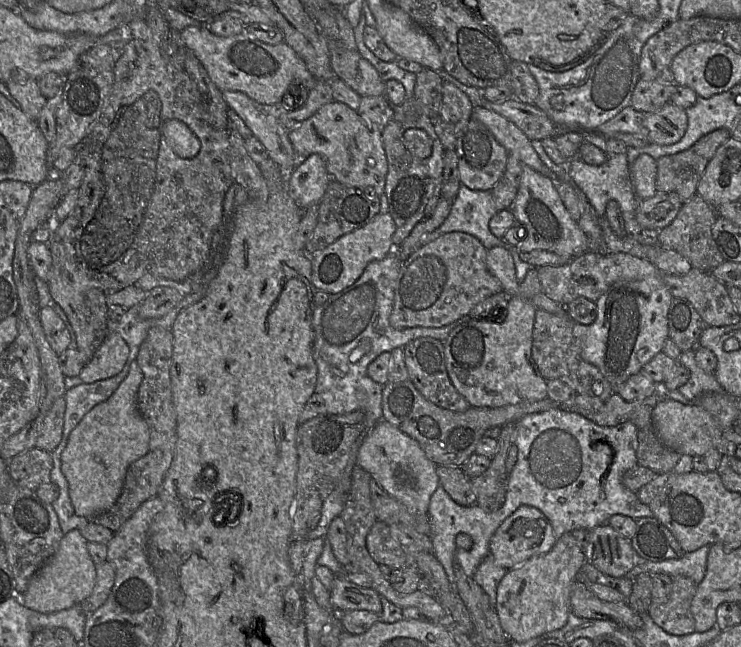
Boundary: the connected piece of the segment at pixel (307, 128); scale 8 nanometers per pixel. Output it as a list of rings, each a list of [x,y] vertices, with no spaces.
[[[334,100],[322,106],[314,115],[290,130],[288,137],[299,159],[305,159],[312,154],[322,156],[332,180],[360,189],[370,196],[384,195],[388,164],[381,139],[381,129],[362,118],[356,110]]]

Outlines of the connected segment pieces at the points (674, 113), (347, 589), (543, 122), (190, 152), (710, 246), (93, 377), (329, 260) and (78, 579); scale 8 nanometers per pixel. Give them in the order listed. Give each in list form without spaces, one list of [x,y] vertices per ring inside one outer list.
[[[669,102],[657,111],[645,114],[642,125],[649,132],[649,143],[671,145],[684,136],[688,119],[685,109]]]
[[[335,575],[329,593],[333,610],[338,614],[351,610],[367,610],[378,616],[381,613],[381,596],[373,588],[358,586]]]
[[[483,96],[475,105],[481,105],[509,119],[515,123],[531,141],[541,141],[548,137],[555,138],[563,132],[579,131],[561,128],[536,105],[523,103],[515,97],[504,102],[492,102]]]
[[[168,120],[162,132],[168,145],[180,158],[193,158],[199,153],[200,141],[185,123]]]
[[[696,194],[684,202],[675,219],[659,231],[658,245],[676,251],[688,259],[693,268],[711,274],[725,261],[712,237],[711,229],[717,217],[714,208]]]
[[[120,334],[108,335],[81,370],[79,377],[82,383],[93,383],[115,376],[124,368],[129,354],[129,347]]]
[[[389,213],[378,214],[367,225],[354,230],[318,251],[311,257],[312,284],[318,290],[337,294],[351,286],[362,275],[366,266],[384,259],[393,249],[393,235],[396,224]]]
[[[79,530],[64,534],[56,552],[31,577],[27,590],[18,596],[22,604],[40,613],[54,613],[81,604],[89,597],[96,581],[96,565],[88,552],[87,542]]]

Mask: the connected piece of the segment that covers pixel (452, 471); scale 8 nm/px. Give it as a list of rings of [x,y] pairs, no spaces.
[[[437,465],[437,475],[440,486],[442,486],[449,496],[461,506],[473,506],[477,504],[470,478],[466,476],[459,467]]]

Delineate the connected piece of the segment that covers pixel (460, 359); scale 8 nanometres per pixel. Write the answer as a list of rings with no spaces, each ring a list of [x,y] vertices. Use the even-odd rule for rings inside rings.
[[[532,267],[520,283],[516,295],[509,297],[506,309],[499,311],[493,321],[472,319],[455,327],[443,341],[446,368],[455,389],[473,408],[498,408],[522,401],[538,401],[547,398],[547,380],[541,375],[532,357],[532,334],[537,308],[531,298],[542,292],[538,269]]]

